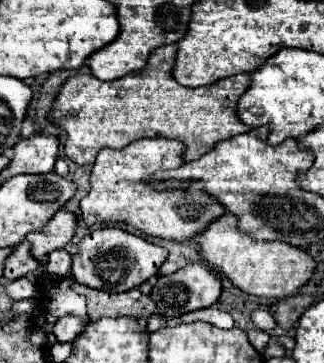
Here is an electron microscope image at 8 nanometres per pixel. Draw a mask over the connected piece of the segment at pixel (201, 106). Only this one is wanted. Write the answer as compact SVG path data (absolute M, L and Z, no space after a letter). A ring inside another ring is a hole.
M166 45L152 51L148 65L142 71L128 73L116 81L100 81L94 75L70 77L60 95L54 101L54 123L68 131L68 143L64 145L66 155L78 165L94 165L100 149L122 149L144 137L168 137L182 139L186 143L186 161L200 159L212 151L220 141L242 135L252 127L238 119L238 99L250 87L250 75L240 73L206 87L190 89L174 81L172 67L176 61L178 45ZM70 101L70 115L68 113Z

